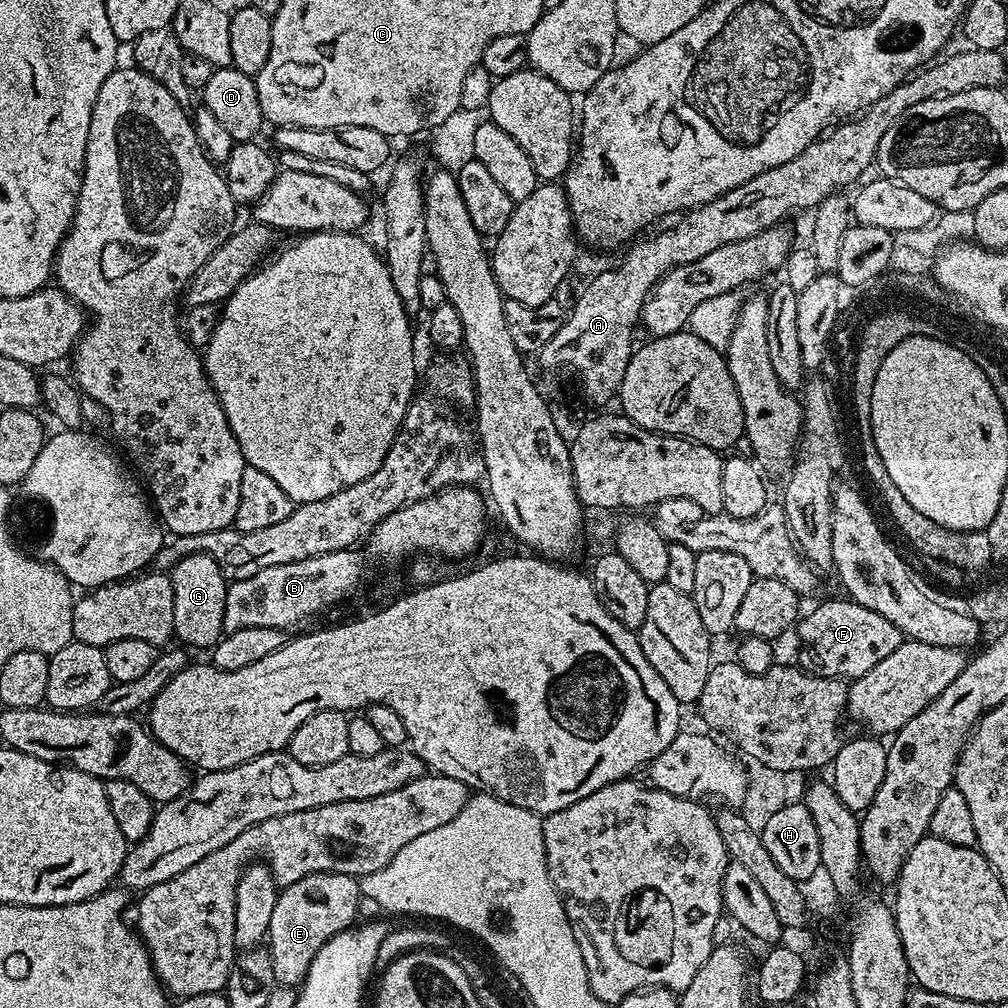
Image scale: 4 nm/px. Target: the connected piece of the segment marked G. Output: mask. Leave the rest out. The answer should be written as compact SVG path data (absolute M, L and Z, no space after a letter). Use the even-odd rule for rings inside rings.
M190 554L182 558L182 562L170 569L170 575L174 586L175 639L189 649L212 649L221 636L225 635L224 615L229 580L222 574L218 562L214 562L214 558L206 554Z

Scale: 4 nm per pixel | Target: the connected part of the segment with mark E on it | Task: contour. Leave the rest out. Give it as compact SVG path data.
M309 872L308 876L298 878L298 882L285 884L279 889L266 937L277 984L296 988L304 983L310 962L314 962L314 954L318 954L334 934L345 932L357 923L360 898L357 877L333 872Z

